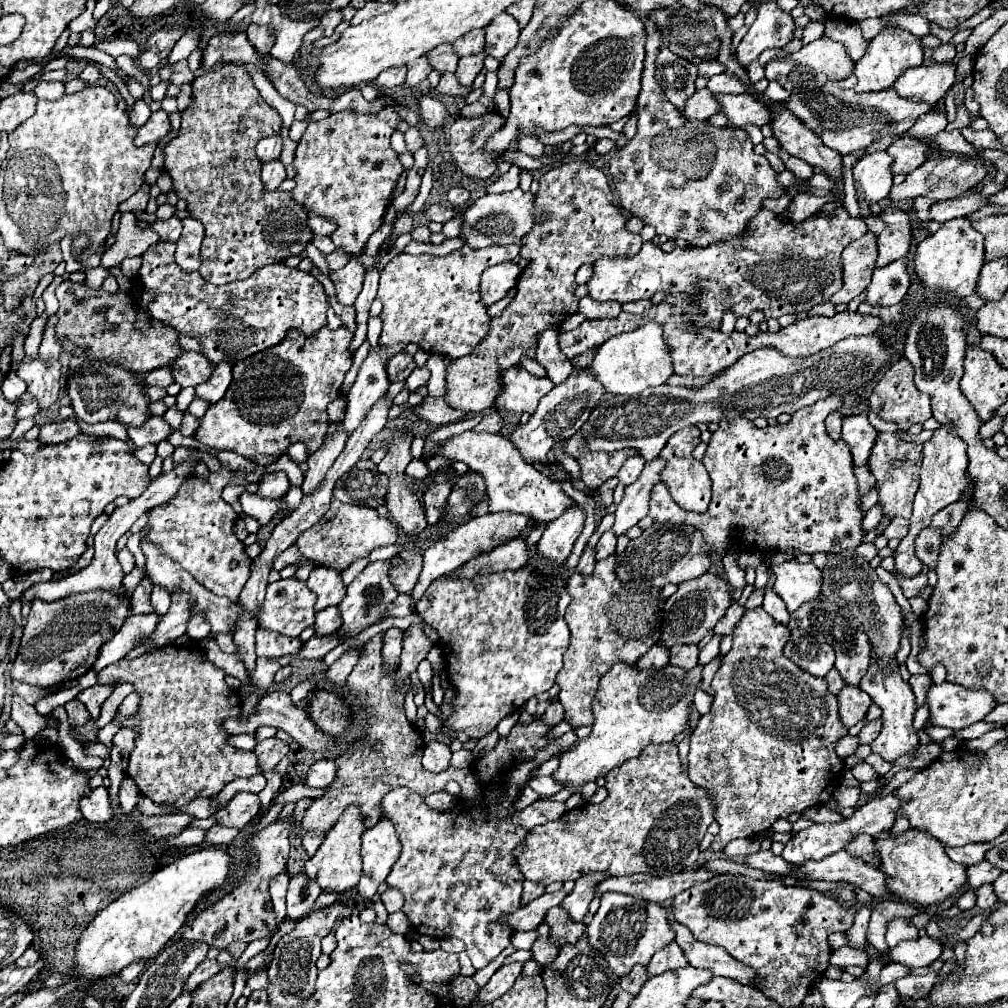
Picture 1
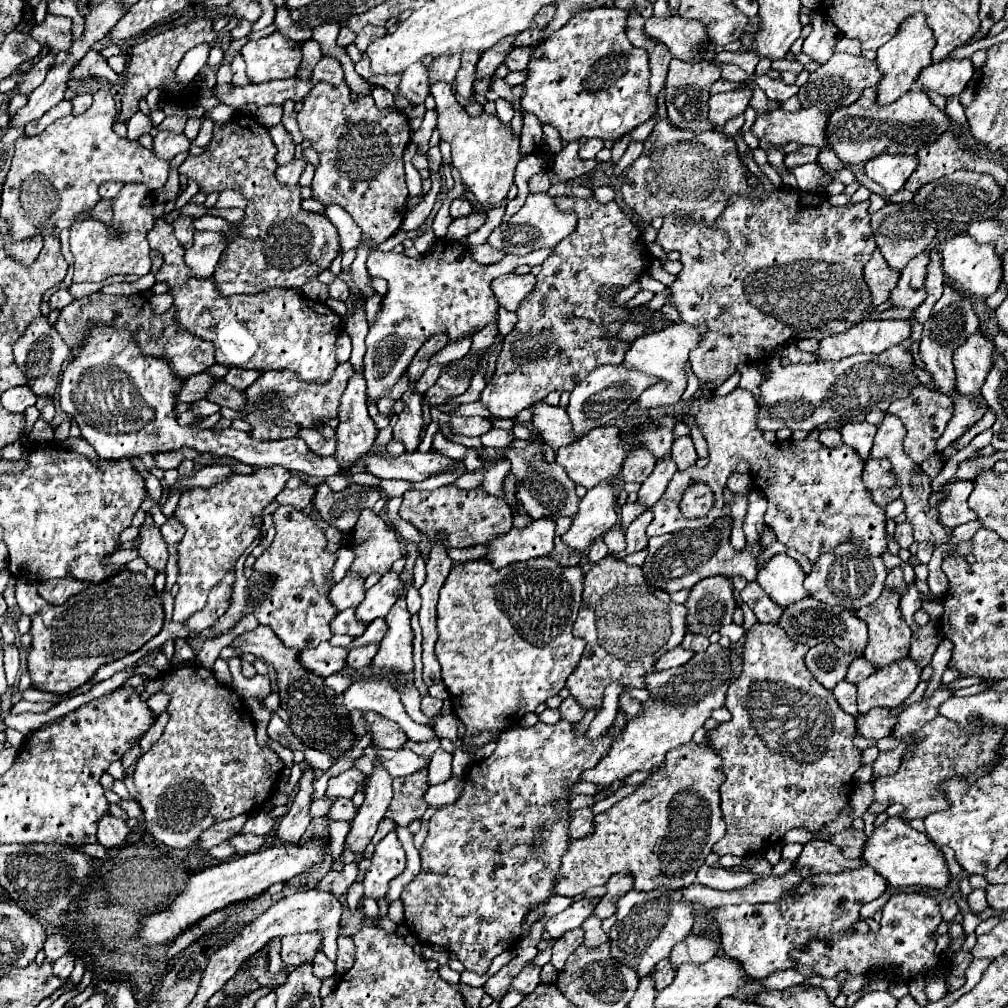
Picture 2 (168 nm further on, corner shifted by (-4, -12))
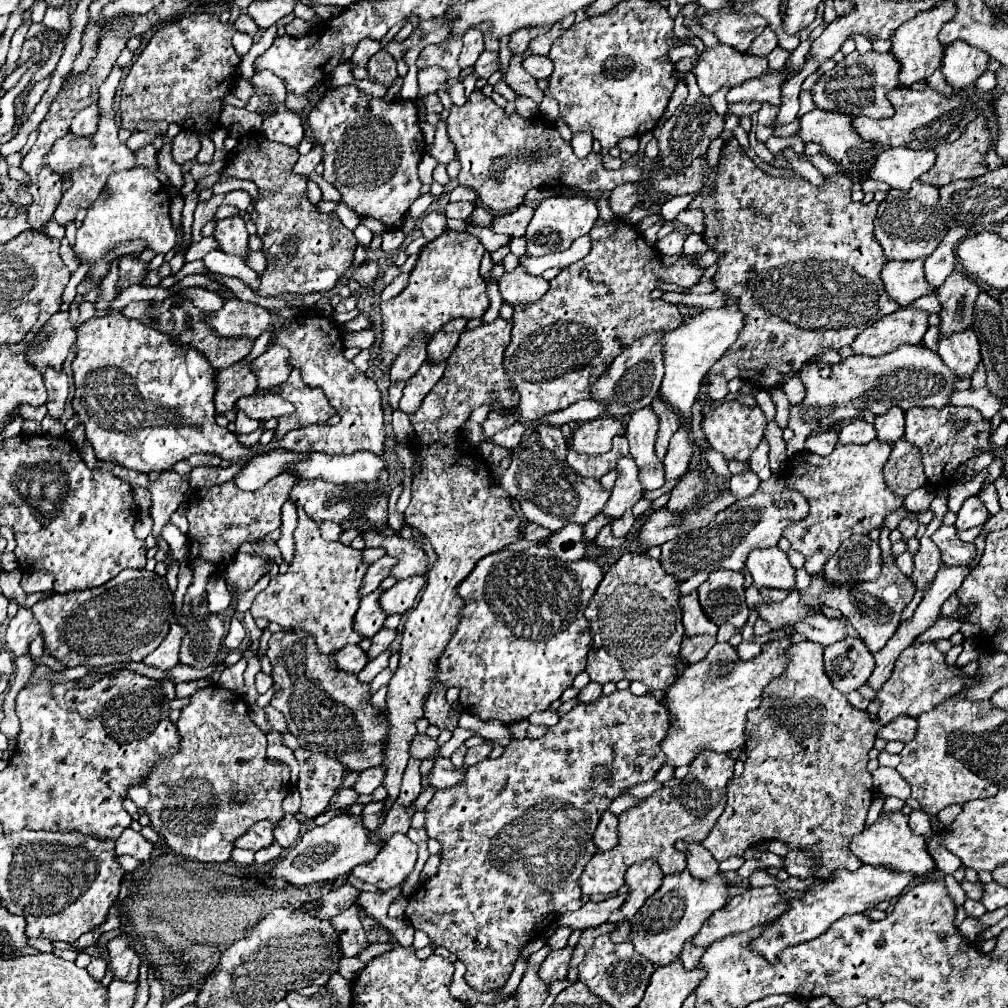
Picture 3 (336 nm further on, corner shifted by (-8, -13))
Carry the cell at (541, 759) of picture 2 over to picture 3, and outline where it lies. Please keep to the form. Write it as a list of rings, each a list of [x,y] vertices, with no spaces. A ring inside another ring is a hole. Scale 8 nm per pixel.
[[[616,690],[610,696],[606,698],[602,696],[592,704],[578,704],[568,714],[564,714],[556,726],[548,728],[548,732],[542,738],[524,738],[524,740],[512,738],[512,742],[504,748],[504,754],[500,758],[496,760],[486,758],[466,770],[462,784],[436,790],[430,804],[426,806],[428,810],[426,832],[430,838],[442,844],[440,866],[438,866],[438,874],[424,880],[420,888],[410,896],[406,916],[416,930],[426,932],[434,944],[448,948],[458,956],[458,960],[466,964],[466,982],[472,988],[476,988],[478,992],[502,988],[514,968],[518,950],[528,940],[540,936],[544,928],[548,928],[554,922],[556,916],[562,916],[564,912],[580,908],[580,886],[576,886],[576,880],[584,870],[584,864],[592,858],[592,852],[596,852],[596,846],[592,844],[592,828],[596,828],[596,820],[600,820],[600,812],[608,810],[608,804],[624,788],[654,778],[658,768],[664,764],[664,756],[660,756],[660,748],[658,748],[660,740],[664,738],[664,732],[668,732],[668,712],[664,710],[662,702],[658,702],[654,696],[634,696],[630,690],[622,690],[622,692]]]

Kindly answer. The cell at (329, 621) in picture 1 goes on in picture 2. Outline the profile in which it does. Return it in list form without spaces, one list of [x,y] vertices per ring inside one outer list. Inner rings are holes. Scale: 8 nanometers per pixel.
[[[354,607],[352,609],[346,609],[346,611],[340,611],[336,615],[336,619],[330,623],[330,629],[332,633],[346,633],[350,637],[360,637],[364,631],[366,631],[366,623],[360,623],[354,615]]]

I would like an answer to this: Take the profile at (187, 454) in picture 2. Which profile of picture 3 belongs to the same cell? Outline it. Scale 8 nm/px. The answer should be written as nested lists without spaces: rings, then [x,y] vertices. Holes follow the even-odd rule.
[[[204,454],[190,456],[186,462],[190,466],[220,466],[220,458],[218,456],[204,456]]]

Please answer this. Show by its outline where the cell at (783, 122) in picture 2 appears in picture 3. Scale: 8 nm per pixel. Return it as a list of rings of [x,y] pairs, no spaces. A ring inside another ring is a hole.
[[[816,108],[816,110],[800,116],[798,122],[800,122],[800,130],[796,132],[796,136],[800,136],[804,142],[820,144],[824,154],[828,158],[832,158],[836,164],[840,164],[844,172],[854,174],[858,178],[864,178],[864,174],[868,176],[868,168],[872,168],[872,160],[876,160],[874,148],[872,148],[872,144],[864,144],[864,140],[860,140],[860,136],[856,136],[856,132],[852,132],[852,116],[838,114],[838,112],[824,112],[824,110]]]

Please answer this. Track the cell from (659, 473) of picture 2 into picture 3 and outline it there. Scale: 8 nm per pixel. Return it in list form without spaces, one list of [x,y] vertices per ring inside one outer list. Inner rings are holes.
[[[680,428],[668,446],[668,452],[664,456],[664,474],[666,474],[666,482],[680,478],[688,468],[690,468],[690,458],[694,452],[694,442],[690,438],[690,432]]]

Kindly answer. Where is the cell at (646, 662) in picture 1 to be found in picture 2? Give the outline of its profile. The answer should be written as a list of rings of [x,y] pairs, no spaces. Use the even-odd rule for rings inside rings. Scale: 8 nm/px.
[[[674,647],[670,649],[658,663],[656,663],[656,671],[664,671],[664,669],[670,669],[670,667],[680,667],[684,663],[688,663],[692,659],[692,651],[690,649],[684,649],[684,647]]]

